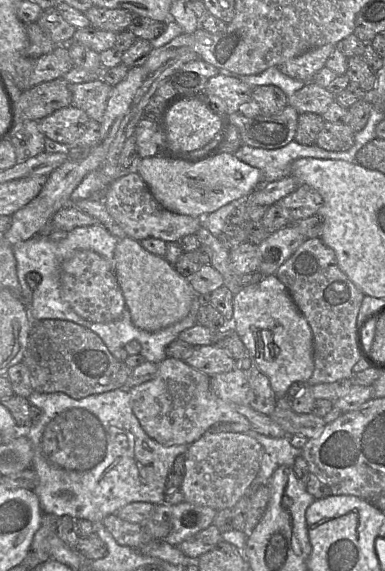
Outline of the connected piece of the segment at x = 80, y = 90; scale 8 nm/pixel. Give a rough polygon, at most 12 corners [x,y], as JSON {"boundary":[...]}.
{"boundary":[[70,85],[72,105],[101,123],[112,88]]}

